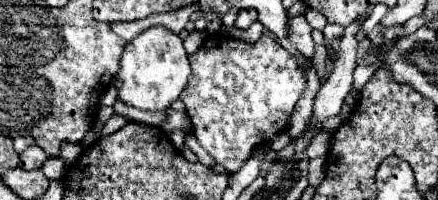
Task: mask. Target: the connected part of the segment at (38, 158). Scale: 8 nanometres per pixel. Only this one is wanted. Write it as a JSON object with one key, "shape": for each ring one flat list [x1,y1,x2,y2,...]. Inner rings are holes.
{"shape":[[33,144,31,148,25,148,25,152,21,152,19,156,19,166,23,170,35,170,35,168,41,168,41,164,47,160,43,148,37,148,37,144]]}

